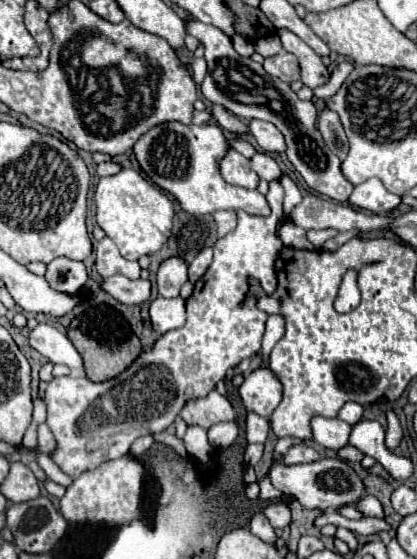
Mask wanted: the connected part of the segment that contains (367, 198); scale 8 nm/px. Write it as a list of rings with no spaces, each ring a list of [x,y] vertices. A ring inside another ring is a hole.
[[[368,179],[360,185],[354,187],[350,199],[348,199],[350,205],[354,207],[360,207],[360,209],[366,209],[370,213],[386,213],[386,211],[392,211],[400,205],[400,197],[390,193],[382,181],[378,179]]]

